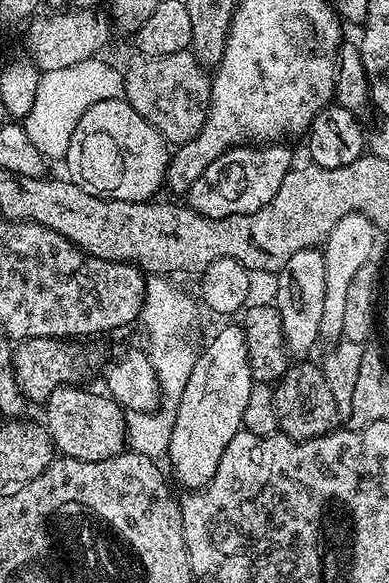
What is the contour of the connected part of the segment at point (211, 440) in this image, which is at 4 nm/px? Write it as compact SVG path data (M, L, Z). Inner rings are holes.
M241 324L226 325L203 349L201 346L194 359L192 375L188 375L188 383L184 386L184 395L180 395L168 462L172 477L174 472L173 480L178 480L183 490L200 490L208 484L212 475L216 475L224 447L228 447L234 436L243 432L244 406L248 404L248 395L252 395L254 384L248 363L246 330Z

